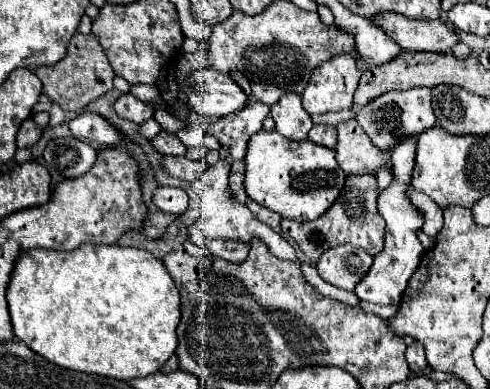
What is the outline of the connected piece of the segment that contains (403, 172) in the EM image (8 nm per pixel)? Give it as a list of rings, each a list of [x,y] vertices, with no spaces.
[[[408,140],[408,144],[400,144],[400,148],[392,148],[392,162],[394,162],[394,180],[392,184],[378,196],[378,212],[386,220],[386,242],[384,250],[374,256],[374,264],[370,266],[368,274],[356,284],[354,294],[360,300],[372,302],[372,304],[400,304],[402,292],[406,290],[406,284],[414,270],[420,264],[420,256],[424,252],[424,246],[416,238],[416,232],[422,228],[424,218],[422,212],[408,200],[406,196],[406,182],[410,180],[412,166],[414,166],[414,152],[416,152],[416,140]]]

